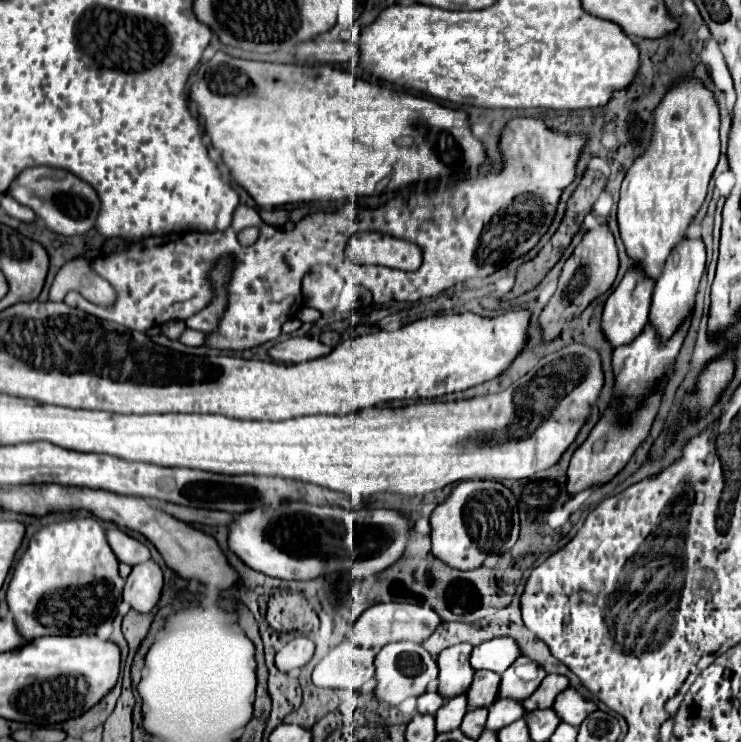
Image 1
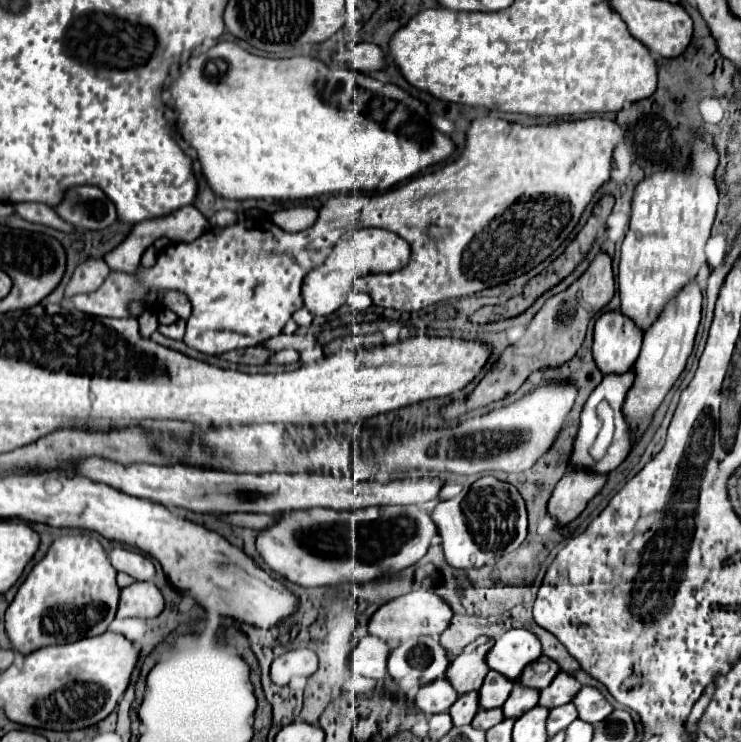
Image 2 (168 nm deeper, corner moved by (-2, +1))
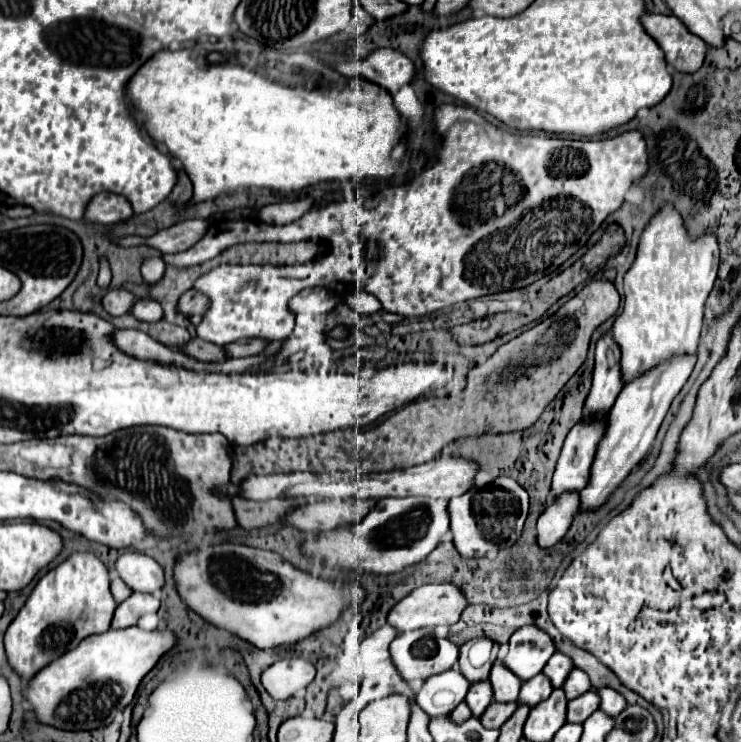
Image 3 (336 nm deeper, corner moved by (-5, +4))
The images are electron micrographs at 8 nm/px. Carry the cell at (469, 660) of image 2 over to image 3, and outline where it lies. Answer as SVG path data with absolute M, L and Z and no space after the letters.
M467 642L467 644L461 646L461 652L459 652L459 672L461 672L469 682L483 682L483 680L487 680L489 670L491 670L493 662L497 660L499 644L493 644L493 650L491 650L493 654L491 654L491 658L489 658L485 664L481 664L481 666L473 666L473 664L469 662L469 648L471 648L471 644L473 644L473 642Z

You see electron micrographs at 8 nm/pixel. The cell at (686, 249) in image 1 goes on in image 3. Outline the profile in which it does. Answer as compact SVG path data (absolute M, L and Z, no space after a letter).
M673 356L671 360L657 364L655 368L649 368L641 376L631 378L623 390L619 392L611 412L609 412L609 426L605 432L605 438L601 440L595 462L591 466L591 480L589 486L583 488L581 494L581 510L595 510L603 502L607 502L609 494L625 480L625 476L641 462L641 458L651 448L657 430L671 406L671 400L679 394L683 384L687 382L693 366L697 362L697 356Z

